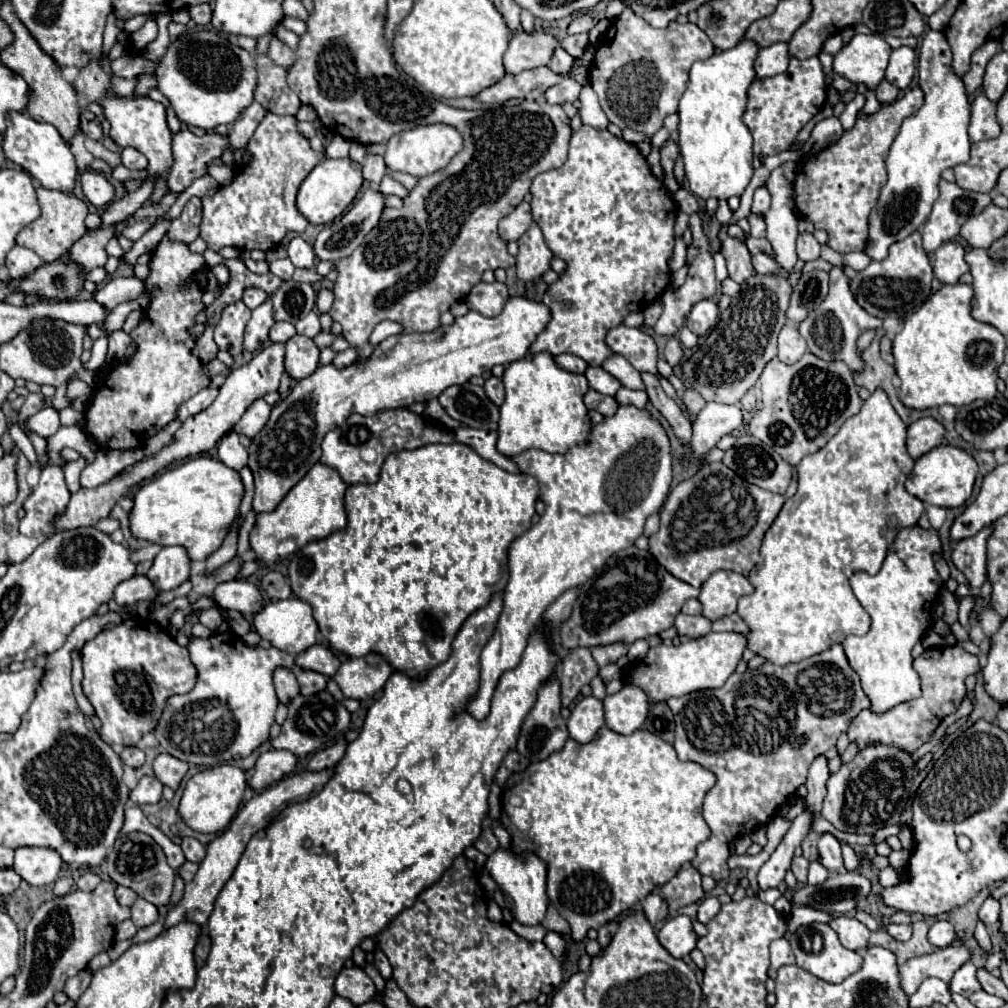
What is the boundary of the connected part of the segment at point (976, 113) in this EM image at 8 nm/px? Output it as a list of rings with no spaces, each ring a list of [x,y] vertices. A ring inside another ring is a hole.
[[[983,93],[975,97],[971,107],[971,125],[969,125],[969,139],[971,141],[983,141],[983,139],[995,139],[1001,133],[1001,125],[995,117],[997,105],[989,101]]]

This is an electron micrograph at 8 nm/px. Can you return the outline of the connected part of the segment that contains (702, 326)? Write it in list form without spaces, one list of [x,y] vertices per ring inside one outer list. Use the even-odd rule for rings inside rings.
[[[703,299],[693,305],[693,309],[687,315],[687,327],[695,335],[707,335],[719,319],[719,307],[711,299]]]

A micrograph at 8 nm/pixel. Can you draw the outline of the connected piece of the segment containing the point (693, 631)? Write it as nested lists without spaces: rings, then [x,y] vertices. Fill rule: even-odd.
[[[679,613],[677,619],[675,619],[675,627],[679,631],[679,635],[685,635],[685,637],[703,637],[707,633],[711,633],[711,621],[705,619],[703,615],[683,615]]]

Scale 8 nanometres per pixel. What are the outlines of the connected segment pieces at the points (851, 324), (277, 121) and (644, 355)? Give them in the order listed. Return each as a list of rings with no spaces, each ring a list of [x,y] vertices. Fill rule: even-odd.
[[[835,265],[831,271],[831,283],[829,283],[829,295],[823,301],[819,309],[815,309],[801,325],[799,333],[807,341],[807,347],[813,355],[825,359],[825,361],[845,361],[851,371],[861,371],[863,361],[857,351],[857,337],[865,331],[882,327],[882,320],[869,315],[855,299],[853,293],[849,291],[849,277],[843,273],[843,265]]]
[[[267,113],[263,117],[263,121],[259,123],[259,127],[255,129],[253,137],[249,139],[247,153],[249,153],[249,161],[239,167],[239,171],[233,177],[233,181],[229,185],[219,187],[215,195],[201,199],[203,201],[201,237],[205,239],[207,247],[213,249],[213,251],[219,251],[225,245],[231,245],[231,247],[235,247],[239,251],[243,251],[243,249],[269,251],[269,249],[279,247],[281,239],[289,231],[301,233],[309,225],[309,221],[297,211],[295,197],[297,197],[297,189],[303,183],[303,179],[313,171],[313,167],[325,155],[311,149],[309,141],[297,131],[297,119],[291,117],[291,115],[281,117],[281,115],[275,115],[275,113]]]
[[[625,325],[613,327],[605,337],[613,353],[623,355],[637,371],[657,373],[657,345],[643,329],[631,329]]]

